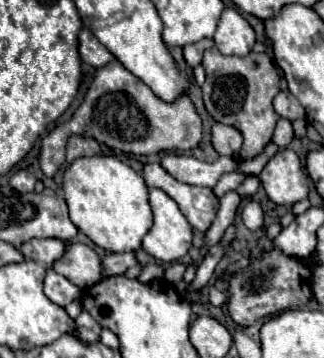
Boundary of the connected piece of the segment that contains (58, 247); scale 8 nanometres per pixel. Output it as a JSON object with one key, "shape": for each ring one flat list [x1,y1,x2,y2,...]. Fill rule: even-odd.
{"shape":[[31,239,21,247,21,253,25,259,33,259,51,267,55,261,59,261,59,257,63,257,65,249,67,243,59,239]]}

